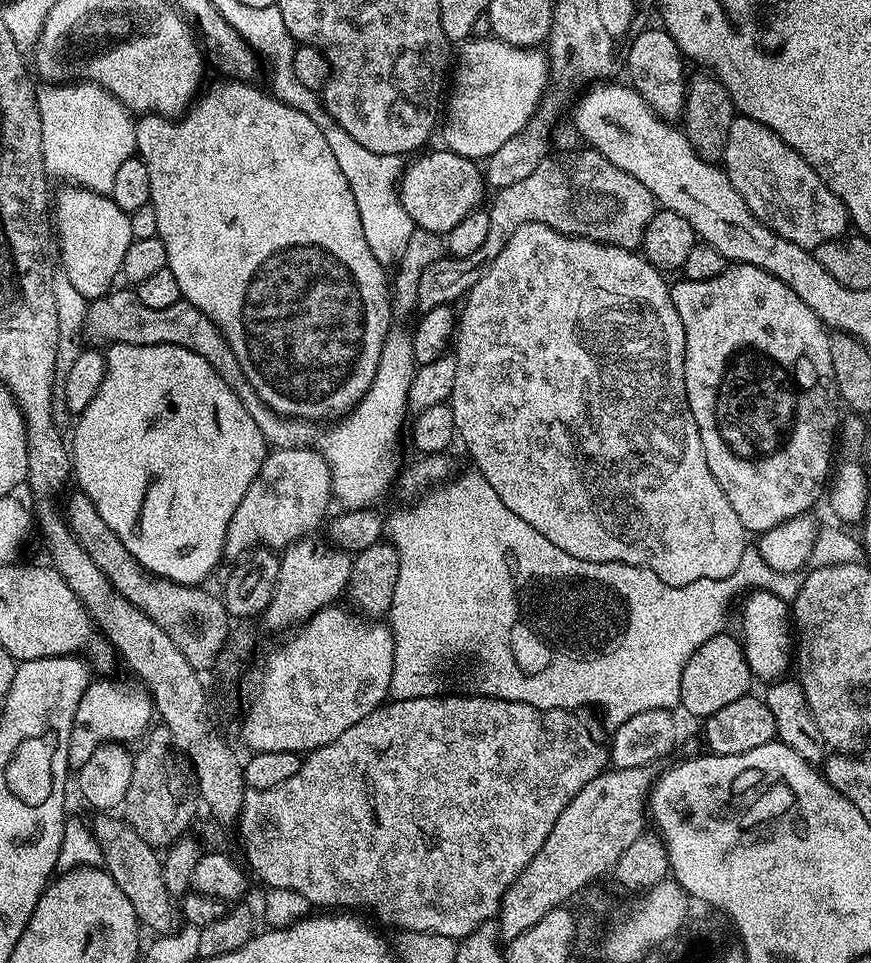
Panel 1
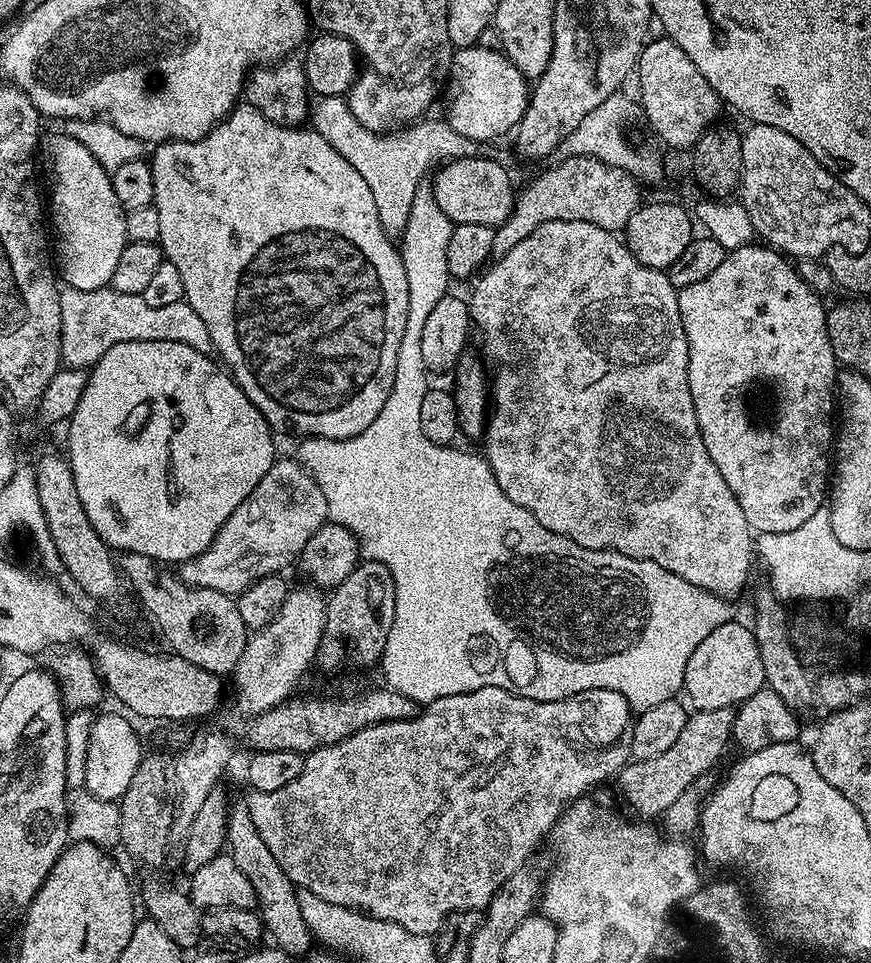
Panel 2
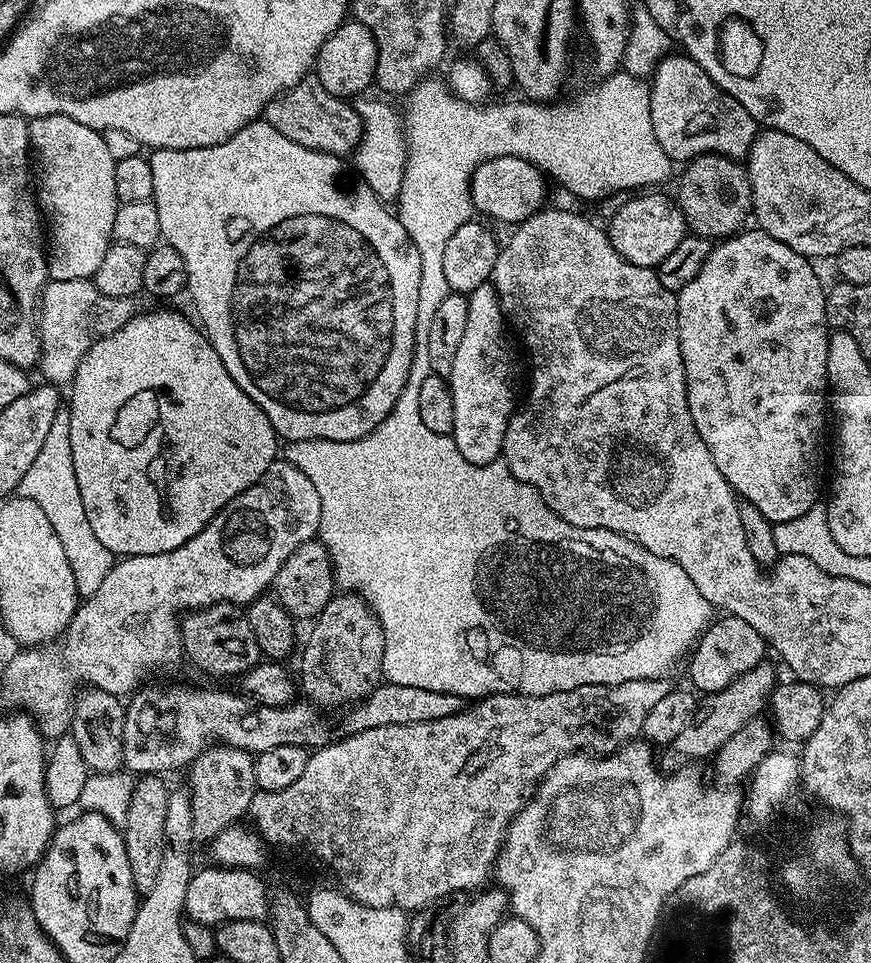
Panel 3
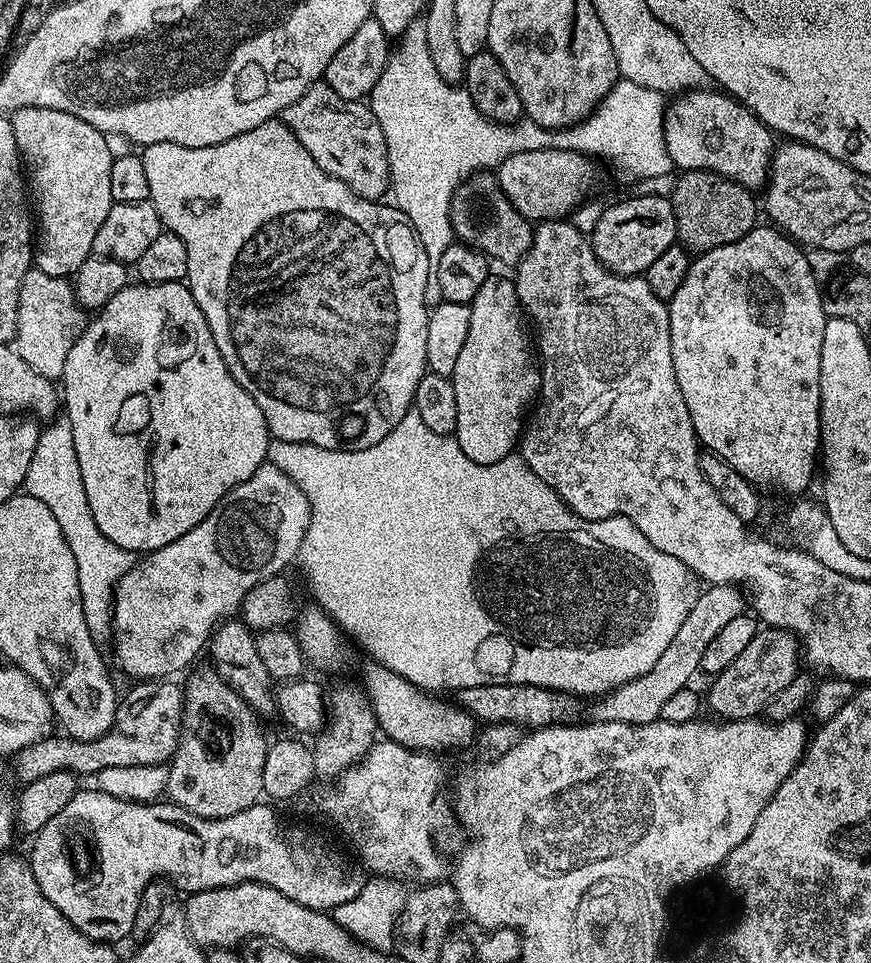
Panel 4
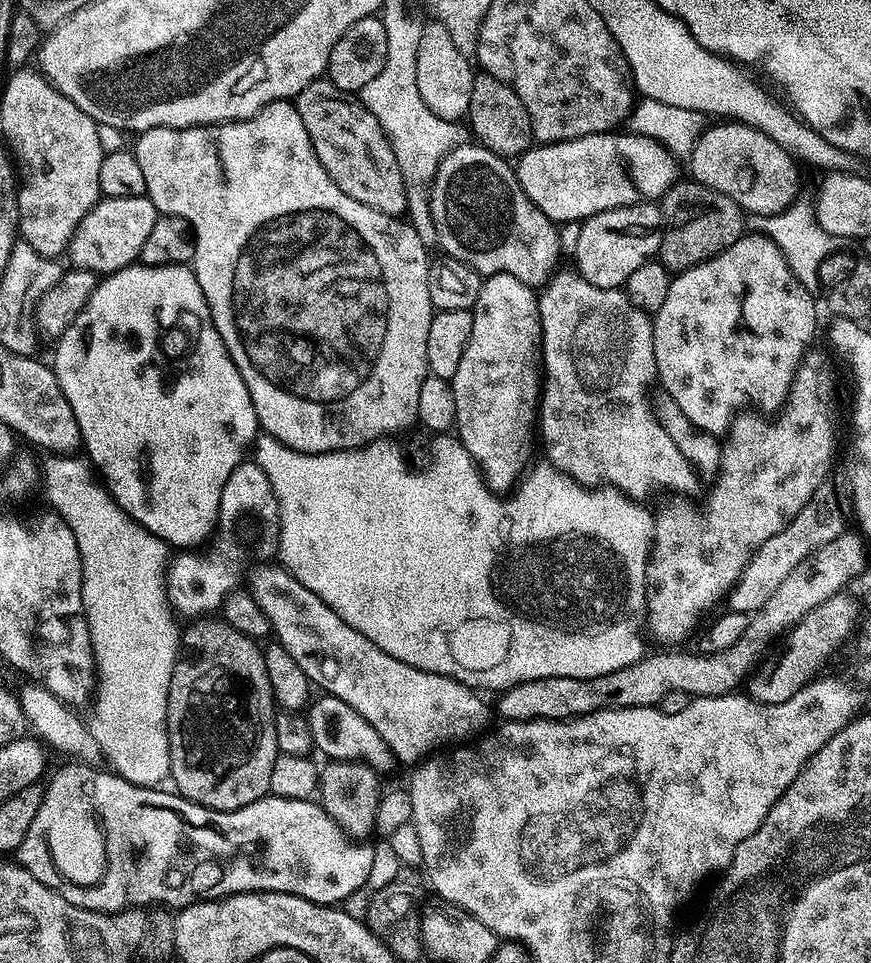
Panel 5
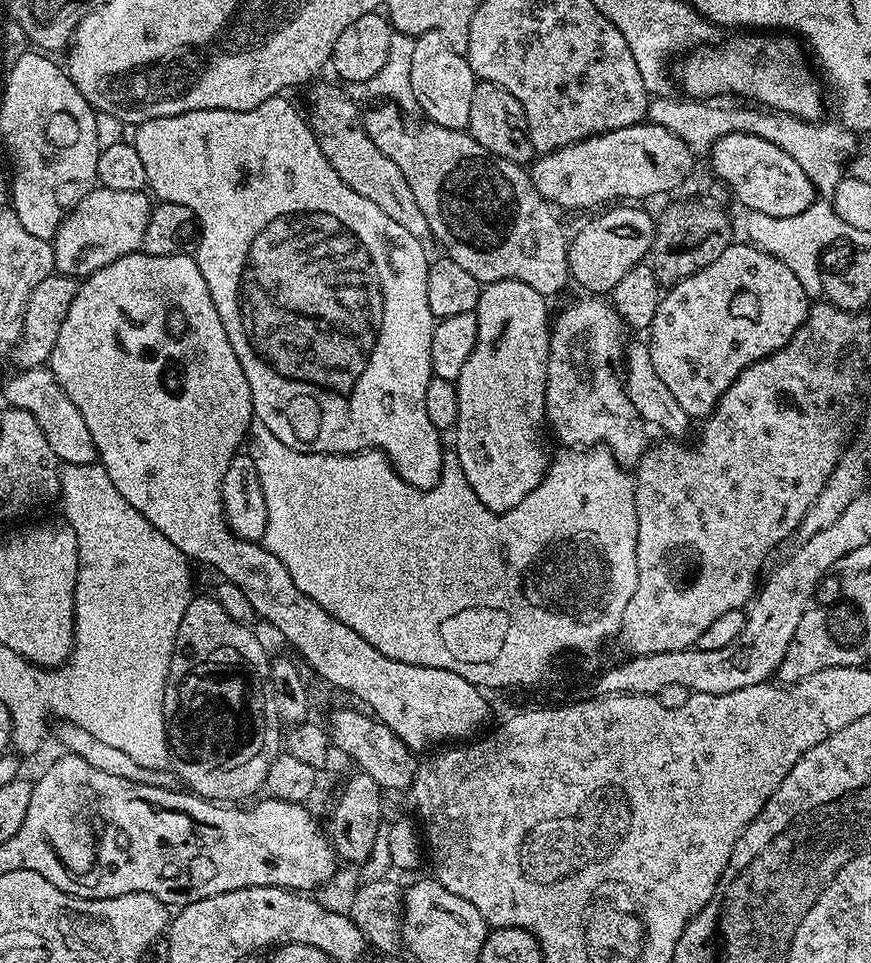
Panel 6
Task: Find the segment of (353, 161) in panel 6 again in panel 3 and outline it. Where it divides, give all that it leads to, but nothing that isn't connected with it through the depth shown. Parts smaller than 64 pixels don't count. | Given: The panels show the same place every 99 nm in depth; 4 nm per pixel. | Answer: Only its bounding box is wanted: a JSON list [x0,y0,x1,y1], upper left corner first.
[262,74,364,158]

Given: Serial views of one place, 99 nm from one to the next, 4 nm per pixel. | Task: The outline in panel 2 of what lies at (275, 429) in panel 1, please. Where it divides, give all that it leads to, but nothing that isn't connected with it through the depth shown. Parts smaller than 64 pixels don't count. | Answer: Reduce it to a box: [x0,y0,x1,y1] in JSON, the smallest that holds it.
[60,286,214,369]

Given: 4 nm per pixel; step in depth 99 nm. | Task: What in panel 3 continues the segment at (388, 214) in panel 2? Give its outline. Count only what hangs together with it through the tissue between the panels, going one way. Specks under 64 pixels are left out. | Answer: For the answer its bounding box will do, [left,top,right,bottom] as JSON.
[354,98,408,202]

